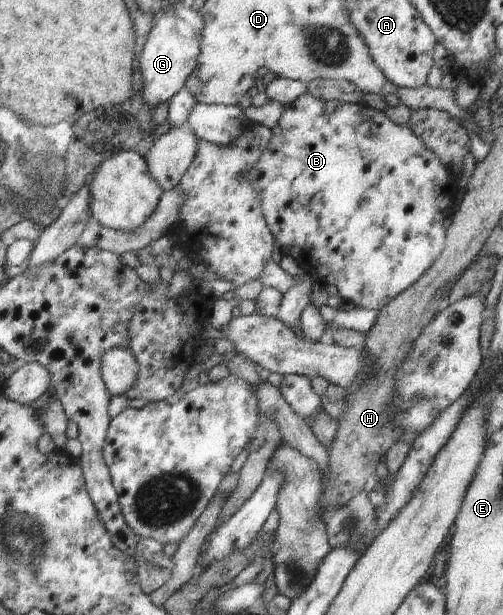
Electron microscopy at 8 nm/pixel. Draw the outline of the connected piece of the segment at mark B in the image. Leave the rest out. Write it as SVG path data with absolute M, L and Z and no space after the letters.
M309 91L303 93L297 100L294 100L291 104L286 105L284 111L281 114L281 117L278 123L271 129L273 136L271 137L269 146L266 148L266 151L263 152L262 157L256 162L256 165L249 167L246 170L245 178L252 183L256 184L256 193L260 196L261 206L263 214L265 215L265 220L275 236L275 240L277 240L277 244L283 248L283 252L289 252L289 254L293 254L293 258L297 258L307 270L305 272L309 272L309 274L313 274L319 282L322 282L324 285L333 284L337 289L338 296L344 300L344 302L351 302L353 306L359 307L362 309L371 309L378 311L380 308L386 306L387 303L390 302L391 299L394 299L400 292L403 292L406 288L409 288L426 270L431 266L431 263L435 260L435 257L443 250L443 241L444 241L444 232L442 222L446 216L449 216L454 212L454 209L457 206L456 195L459 193L459 188L457 186L457 182L459 181L459 176L453 175L452 171L447 167L445 168L439 160L435 158L435 155L428 151L423 143L409 130L409 127L406 125L398 125L397 123L393 123L390 119L388 120L387 116L383 111L378 111L377 109L373 109L371 107L367 107L363 102L361 103L342 103L338 100L326 101L321 100L319 97L312 95Z

